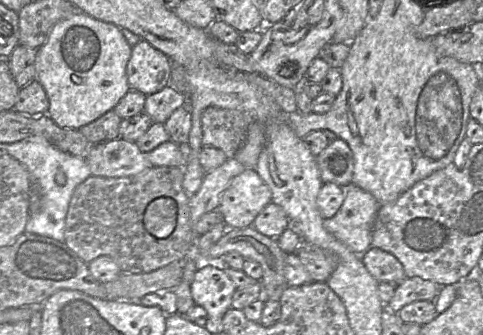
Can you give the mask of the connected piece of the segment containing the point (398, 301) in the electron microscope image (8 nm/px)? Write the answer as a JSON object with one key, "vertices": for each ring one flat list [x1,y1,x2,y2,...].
{"vertices":[[418,277,406,278,396,289,392,299,384,308,398,313,404,306,416,301,435,301,443,286]]}

